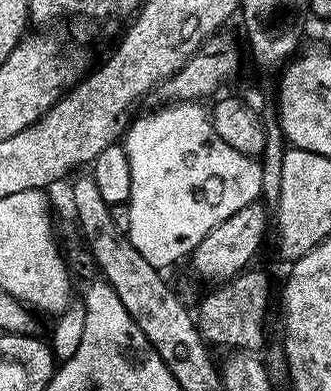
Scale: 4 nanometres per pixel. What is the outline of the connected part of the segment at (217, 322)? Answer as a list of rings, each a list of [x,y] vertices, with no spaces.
[[[241,271],[212,291],[200,303],[200,312],[194,318],[201,335],[209,344],[232,347],[236,353],[256,353],[264,343],[264,322],[268,319],[268,302],[272,299],[272,283],[264,271]]]

